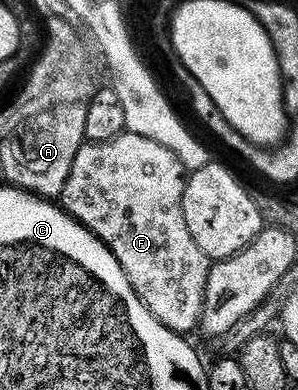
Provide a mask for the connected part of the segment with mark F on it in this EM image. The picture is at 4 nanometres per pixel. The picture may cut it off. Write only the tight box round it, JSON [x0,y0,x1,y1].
[61,131,211,333]

